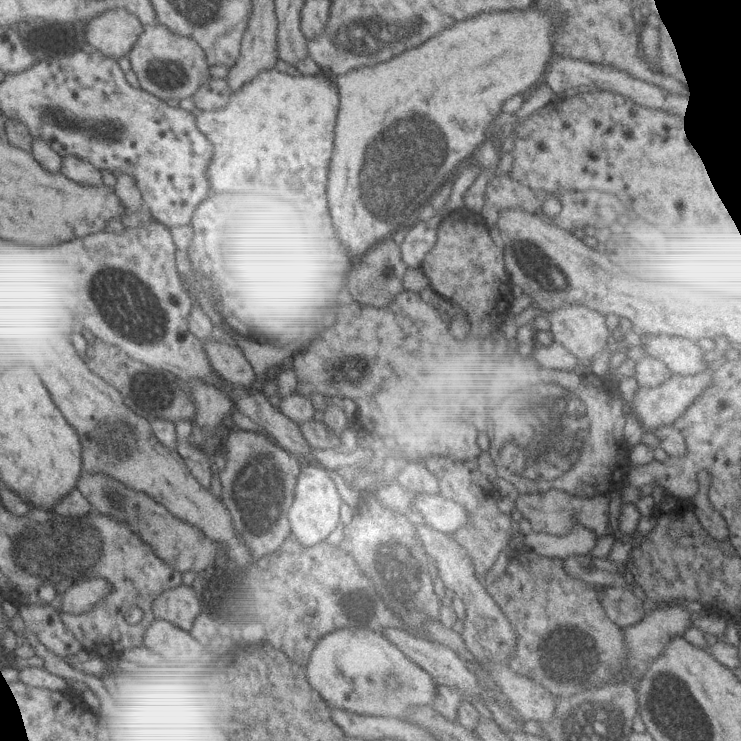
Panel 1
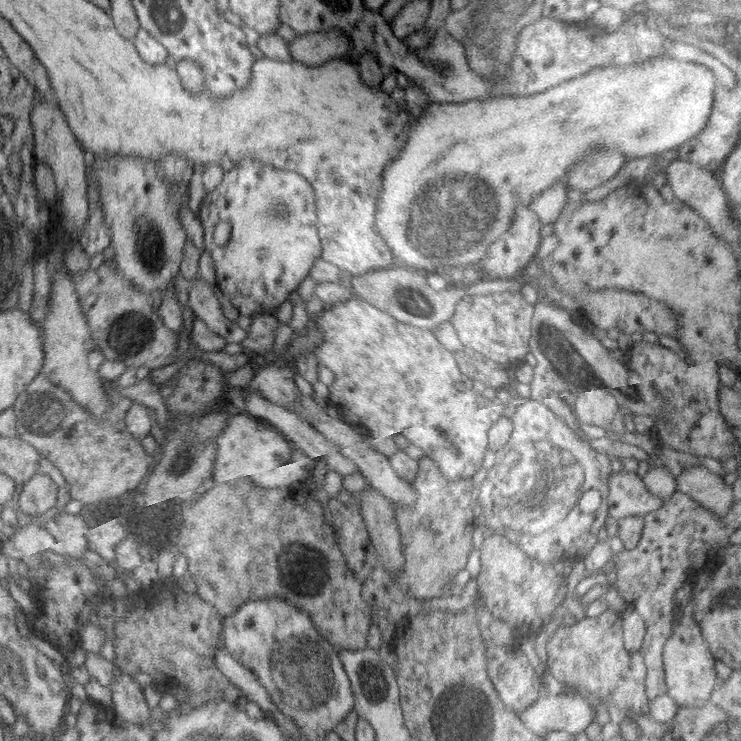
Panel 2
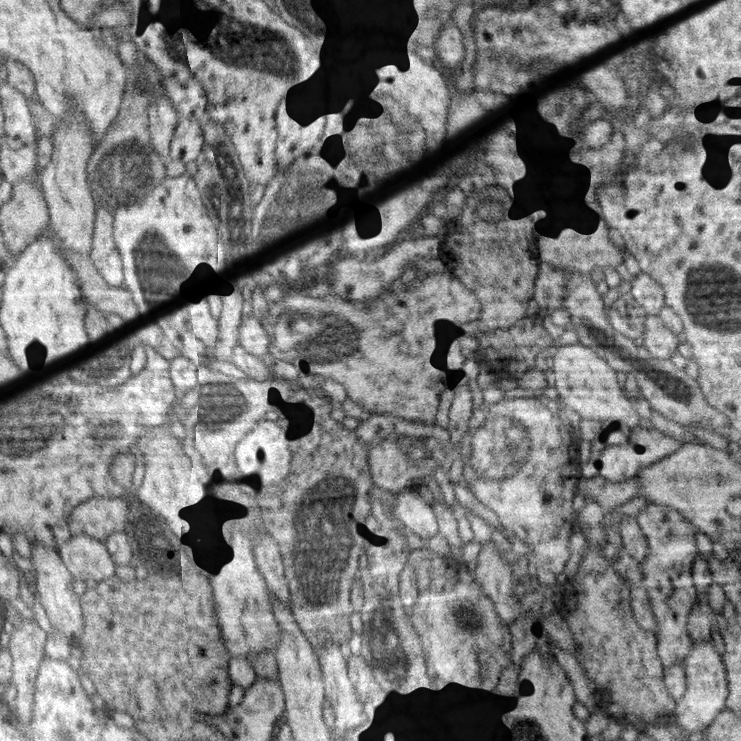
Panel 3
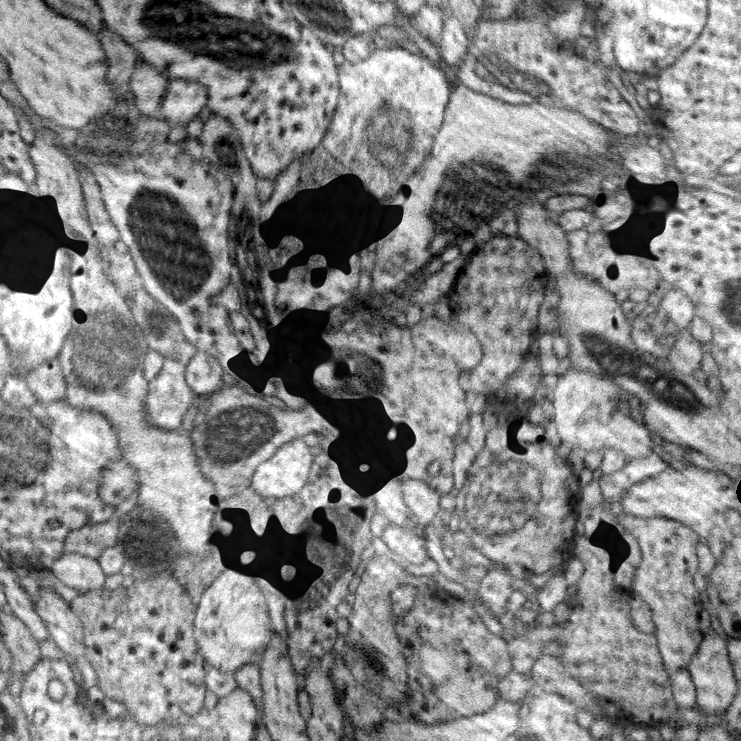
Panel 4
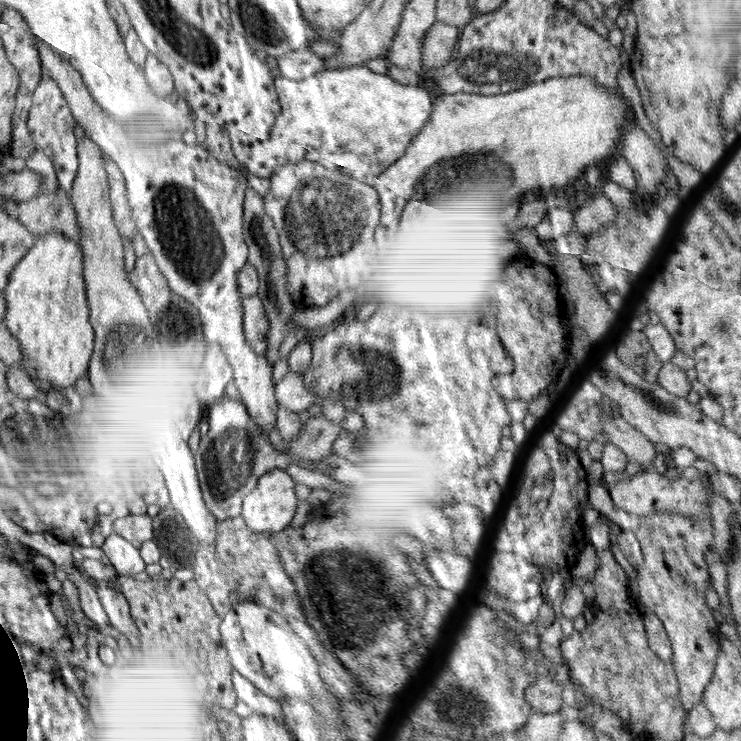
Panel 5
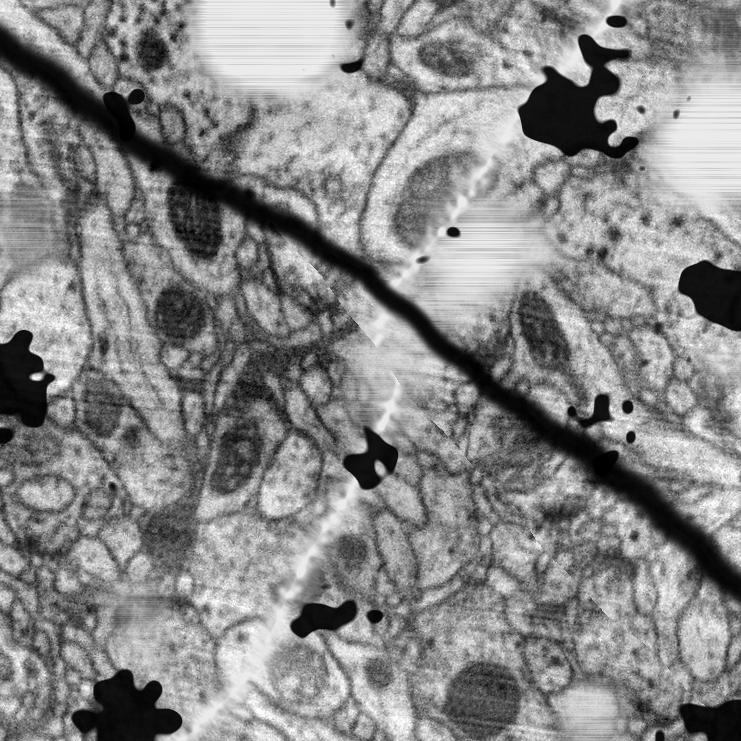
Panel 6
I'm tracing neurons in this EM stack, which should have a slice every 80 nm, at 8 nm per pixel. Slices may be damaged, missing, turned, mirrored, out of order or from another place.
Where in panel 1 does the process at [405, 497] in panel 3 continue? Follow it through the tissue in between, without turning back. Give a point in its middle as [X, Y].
[446, 515]

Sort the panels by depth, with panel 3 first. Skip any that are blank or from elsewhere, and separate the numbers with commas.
3, 4, 5, 1, 6, 2

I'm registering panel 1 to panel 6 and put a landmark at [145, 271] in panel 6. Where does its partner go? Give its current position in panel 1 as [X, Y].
[102, 365]

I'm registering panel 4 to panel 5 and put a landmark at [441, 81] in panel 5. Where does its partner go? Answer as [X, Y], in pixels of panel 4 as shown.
[450, 70]

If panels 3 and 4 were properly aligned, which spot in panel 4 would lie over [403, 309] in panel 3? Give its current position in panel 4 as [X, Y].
[412, 352]

